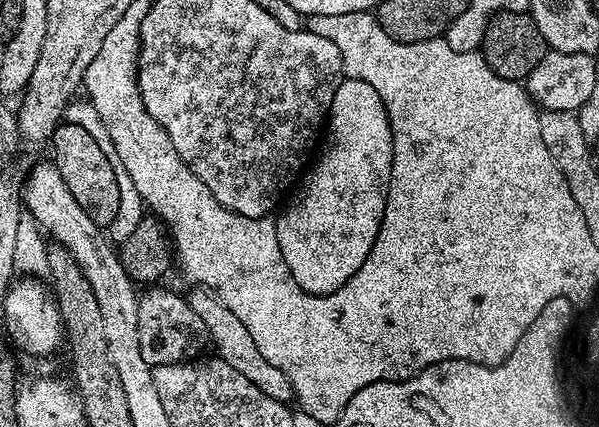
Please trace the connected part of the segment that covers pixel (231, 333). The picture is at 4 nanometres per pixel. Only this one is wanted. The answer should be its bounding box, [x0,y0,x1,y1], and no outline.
[188,289,295,404]

